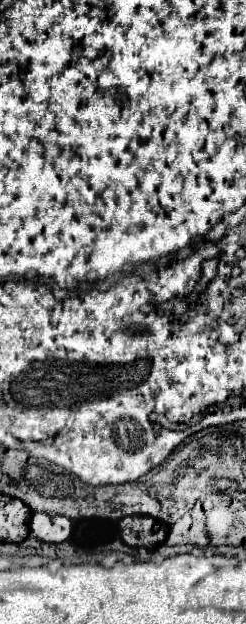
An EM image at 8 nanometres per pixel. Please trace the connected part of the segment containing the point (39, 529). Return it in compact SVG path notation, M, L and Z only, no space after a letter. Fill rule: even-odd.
M33 513L31 523L29 523L31 533L45 543L61 543L69 537L71 533L71 521L67 517L55 515L53 519L43 513Z

